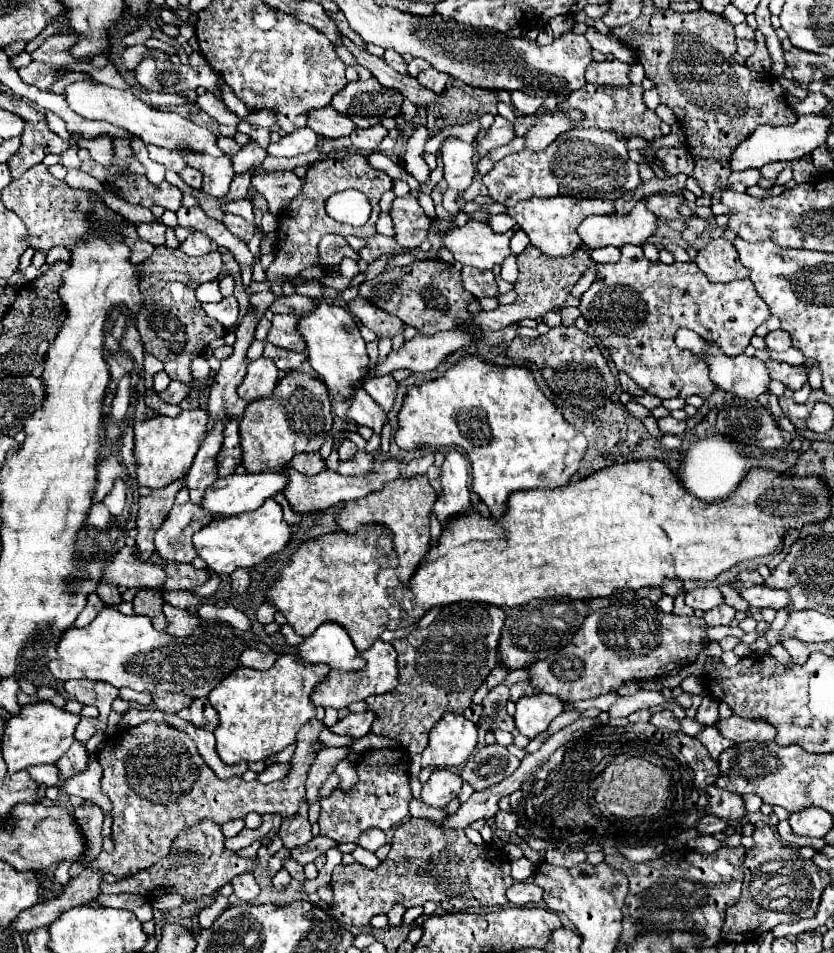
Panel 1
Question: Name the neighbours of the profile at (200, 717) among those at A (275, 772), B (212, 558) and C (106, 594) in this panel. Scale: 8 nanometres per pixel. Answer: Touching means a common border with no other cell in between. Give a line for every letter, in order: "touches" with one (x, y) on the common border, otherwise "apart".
A: apart
B: apart
C: apart

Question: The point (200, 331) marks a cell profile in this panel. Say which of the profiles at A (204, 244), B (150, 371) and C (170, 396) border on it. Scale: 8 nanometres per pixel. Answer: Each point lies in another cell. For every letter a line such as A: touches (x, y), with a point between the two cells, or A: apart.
A: touches (195, 255)
B: touches (156, 358)
C: touches (180, 380)

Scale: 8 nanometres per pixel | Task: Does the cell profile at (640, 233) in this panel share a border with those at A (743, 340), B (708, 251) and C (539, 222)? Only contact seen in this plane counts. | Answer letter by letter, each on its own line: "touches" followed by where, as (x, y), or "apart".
A: touches (631, 243)
B: apart
C: touches (583, 220)

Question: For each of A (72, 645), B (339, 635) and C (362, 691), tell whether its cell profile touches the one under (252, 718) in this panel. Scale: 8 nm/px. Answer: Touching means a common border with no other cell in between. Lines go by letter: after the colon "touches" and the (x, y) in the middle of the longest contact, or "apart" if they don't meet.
A: touches (223, 681)
B: touches (312, 662)
C: touches (316, 688)

